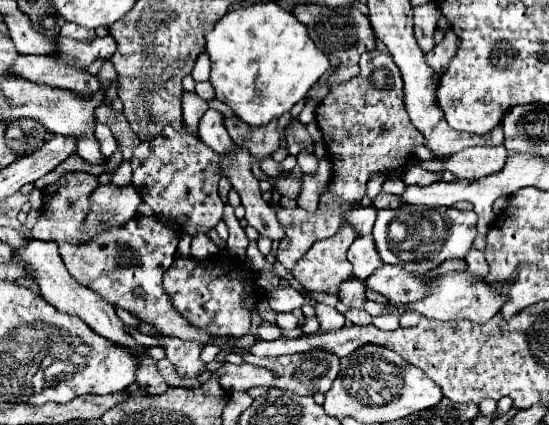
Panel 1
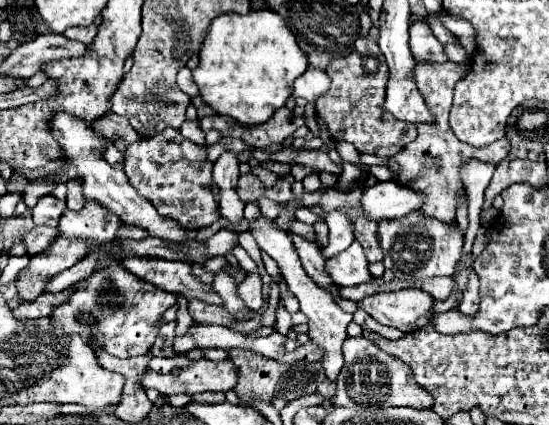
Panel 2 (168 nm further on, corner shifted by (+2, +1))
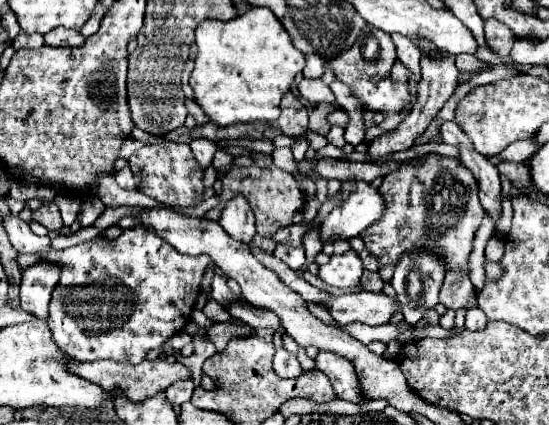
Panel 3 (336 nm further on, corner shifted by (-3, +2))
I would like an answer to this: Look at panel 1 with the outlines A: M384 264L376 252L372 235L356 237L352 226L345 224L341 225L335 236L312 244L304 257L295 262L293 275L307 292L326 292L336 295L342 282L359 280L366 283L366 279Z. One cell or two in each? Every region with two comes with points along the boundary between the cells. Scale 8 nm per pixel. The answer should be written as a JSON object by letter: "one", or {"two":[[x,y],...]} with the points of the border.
{"A":{"two":[[356,238],[348,246],[346,253],[346,259],[352,266],[351,275],[353,279]]}}

